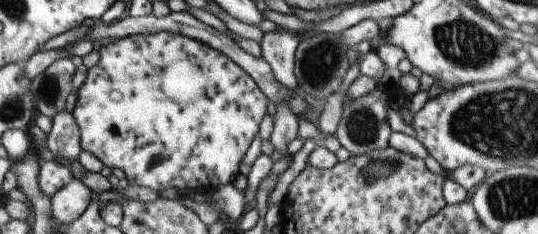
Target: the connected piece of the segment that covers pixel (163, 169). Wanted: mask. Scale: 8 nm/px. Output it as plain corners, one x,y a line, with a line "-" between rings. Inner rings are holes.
167,32
115,39
99,47
97,51
99,63
87,69
87,77
75,93
75,107
71,113
78,129
80,150
93,155
104,167
120,169
125,174
127,184
148,187
155,192
173,187
182,194
184,191
199,187
211,194
217,186
231,184
234,181
239,174
238,165
241,165
251,140
258,135
259,125
266,113
265,106
268,101
242,68
203,43

